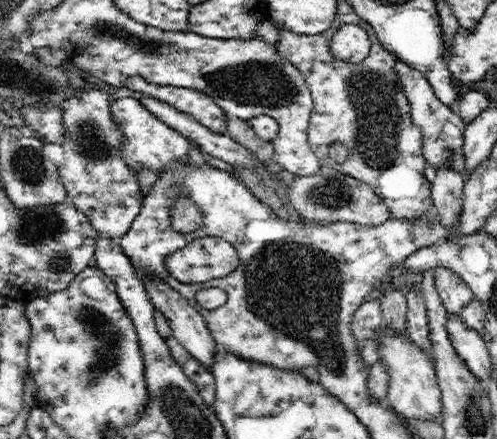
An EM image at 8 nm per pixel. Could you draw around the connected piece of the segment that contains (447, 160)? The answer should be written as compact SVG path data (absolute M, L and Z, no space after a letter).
M398 61L396 72L398 72L399 83L404 87L408 102L410 102L410 118L422 130L422 153L426 163L430 163L434 171L439 167L448 166L464 175L465 178L468 177L463 152L463 133L467 125L463 119L458 114L454 114L450 106L442 103L436 97L426 77L416 68L403 61Z

